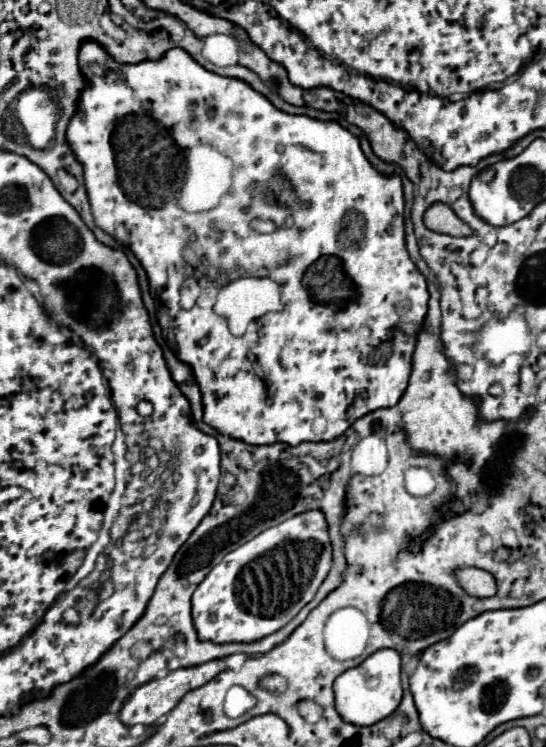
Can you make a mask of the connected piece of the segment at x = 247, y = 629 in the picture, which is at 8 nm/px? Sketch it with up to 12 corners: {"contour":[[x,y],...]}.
{"contour":[[308,510],[228,552],[192,594],[200,640],[286,626],[332,564]]}

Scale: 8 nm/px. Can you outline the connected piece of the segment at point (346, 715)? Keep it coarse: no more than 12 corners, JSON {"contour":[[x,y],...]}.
{"contour":[[384,648],[334,680],[336,710],[356,726],[402,700],[400,656]]}

